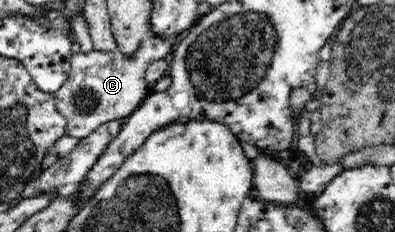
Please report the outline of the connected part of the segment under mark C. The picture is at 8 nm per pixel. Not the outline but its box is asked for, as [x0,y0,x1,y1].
[54,33,174,140]

